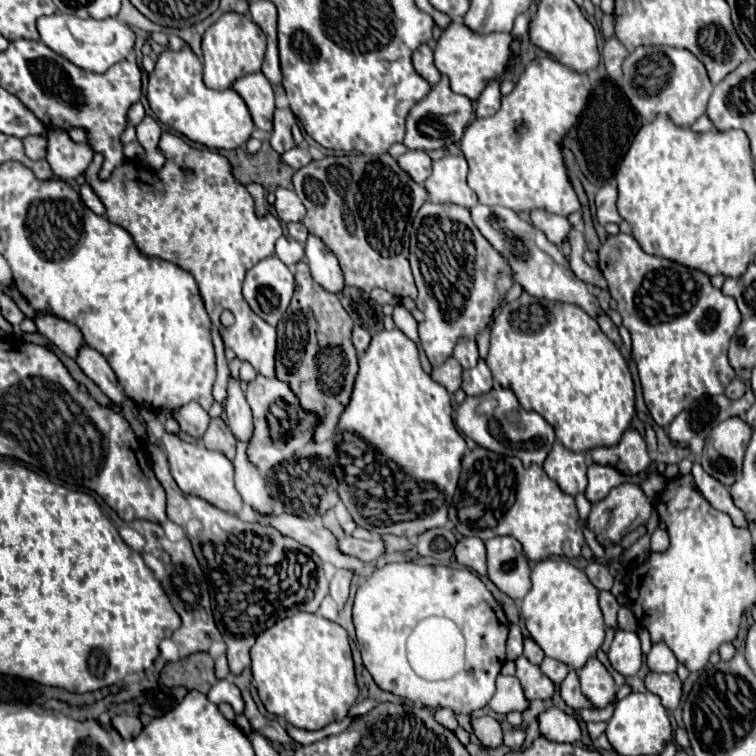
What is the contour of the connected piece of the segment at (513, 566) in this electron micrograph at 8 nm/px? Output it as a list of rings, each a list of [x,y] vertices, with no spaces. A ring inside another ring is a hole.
[[[496,536],[486,542],[488,578],[500,592],[518,600],[524,598],[530,584],[530,566],[522,544],[512,536]]]

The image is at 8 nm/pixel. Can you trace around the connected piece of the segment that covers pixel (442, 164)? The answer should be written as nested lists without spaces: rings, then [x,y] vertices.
[[[446,154],[440,160],[434,162],[432,174],[424,182],[428,196],[432,202],[452,202],[460,204],[464,208],[472,208],[478,204],[476,192],[466,184],[468,164],[464,156],[452,156]]]

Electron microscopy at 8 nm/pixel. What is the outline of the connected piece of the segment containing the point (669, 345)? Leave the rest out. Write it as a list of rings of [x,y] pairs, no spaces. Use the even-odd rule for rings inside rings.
[[[616,234],[600,248],[600,270],[608,282],[610,296],[616,300],[616,310],[622,316],[622,324],[632,336],[632,356],[638,366],[644,402],[654,422],[666,428],[684,408],[704,394],[724,394],[724,388],[736,378],[736,372],[728,364],[728,342],[740,326],[740,310],[732,296],[722,294],[710,284],[710,278],[700,270],[690,270],[666,258],[646,254],[634,236]]]

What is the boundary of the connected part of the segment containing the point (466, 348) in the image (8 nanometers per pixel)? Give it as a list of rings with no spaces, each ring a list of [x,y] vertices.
[[[460,338],[454,348],[454,358],[462,364],[462,368],[472,368],[478,362],[478,348],[476,340],[472,338]]]

